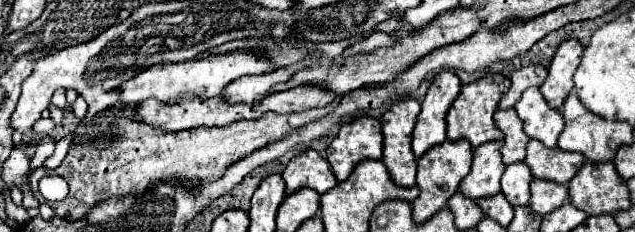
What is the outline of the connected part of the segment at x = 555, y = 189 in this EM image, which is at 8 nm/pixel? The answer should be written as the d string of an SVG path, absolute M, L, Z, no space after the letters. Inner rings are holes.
M531 180L531 200L529 206L545 216L553 210L557 210L559 206L563 206L565 202L569 202L569 194L567 194L567 186L565 184L557 184L551 180Z

